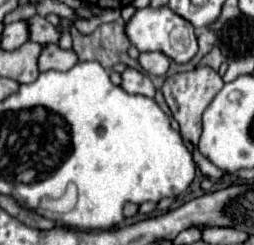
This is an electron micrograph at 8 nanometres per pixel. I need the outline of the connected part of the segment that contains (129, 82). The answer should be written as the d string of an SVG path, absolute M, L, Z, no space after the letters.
M126 68L122 72L122 88L130 94L142 94L148 98L154 98L154 92L156 92L150 78L144 72L138 72L132 68Z

